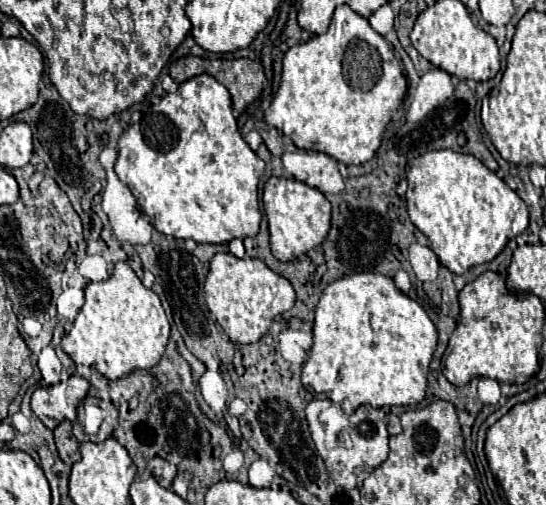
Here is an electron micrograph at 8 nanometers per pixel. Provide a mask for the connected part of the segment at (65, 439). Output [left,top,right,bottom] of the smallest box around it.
[55,421,81,465]

